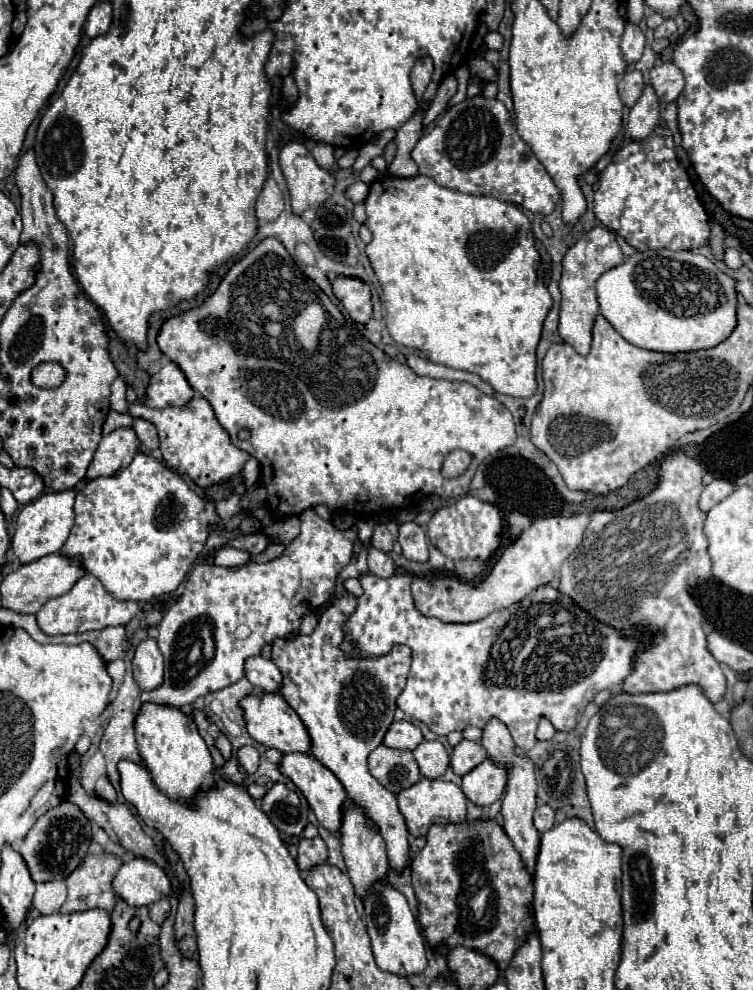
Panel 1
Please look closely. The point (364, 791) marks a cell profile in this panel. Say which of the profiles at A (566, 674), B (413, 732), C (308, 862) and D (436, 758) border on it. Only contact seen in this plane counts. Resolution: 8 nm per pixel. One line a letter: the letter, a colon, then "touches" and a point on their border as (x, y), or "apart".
A: touches (378, 656)
B: touches (386, 731)
C: apart
D: apart

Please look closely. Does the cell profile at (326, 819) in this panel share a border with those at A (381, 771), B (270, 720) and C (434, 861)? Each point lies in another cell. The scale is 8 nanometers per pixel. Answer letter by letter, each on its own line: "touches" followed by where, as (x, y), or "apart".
A: apart
B: touches (297, 752)
C: apart

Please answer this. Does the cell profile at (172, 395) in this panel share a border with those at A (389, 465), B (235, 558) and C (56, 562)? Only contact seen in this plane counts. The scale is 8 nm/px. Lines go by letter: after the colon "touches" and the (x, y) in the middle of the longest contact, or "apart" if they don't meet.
A: touches (184, 374)
B: apart
C: apart

